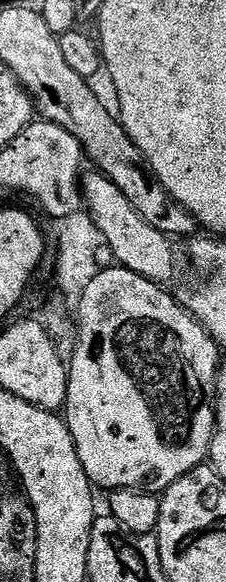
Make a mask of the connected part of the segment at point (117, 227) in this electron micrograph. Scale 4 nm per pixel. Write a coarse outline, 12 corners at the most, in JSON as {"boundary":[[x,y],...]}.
{"boundary":[[85,173],[87,213],[115,261],[152,282],[176,274],[173,239],[118,184]]}

